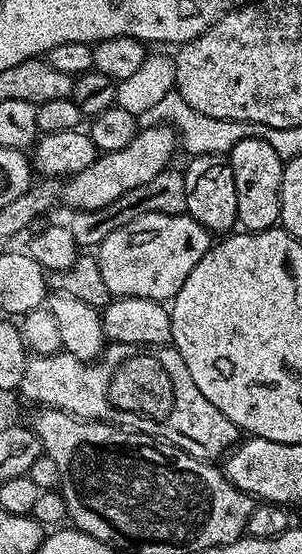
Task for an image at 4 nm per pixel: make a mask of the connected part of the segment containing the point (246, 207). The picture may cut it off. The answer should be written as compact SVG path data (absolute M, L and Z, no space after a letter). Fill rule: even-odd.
M244 138L232 146L228 154L232 166L232 178L236 178L236 210L238 224L248 232L263 232L279 223L280 186L284 162L268 142L260 138Z

